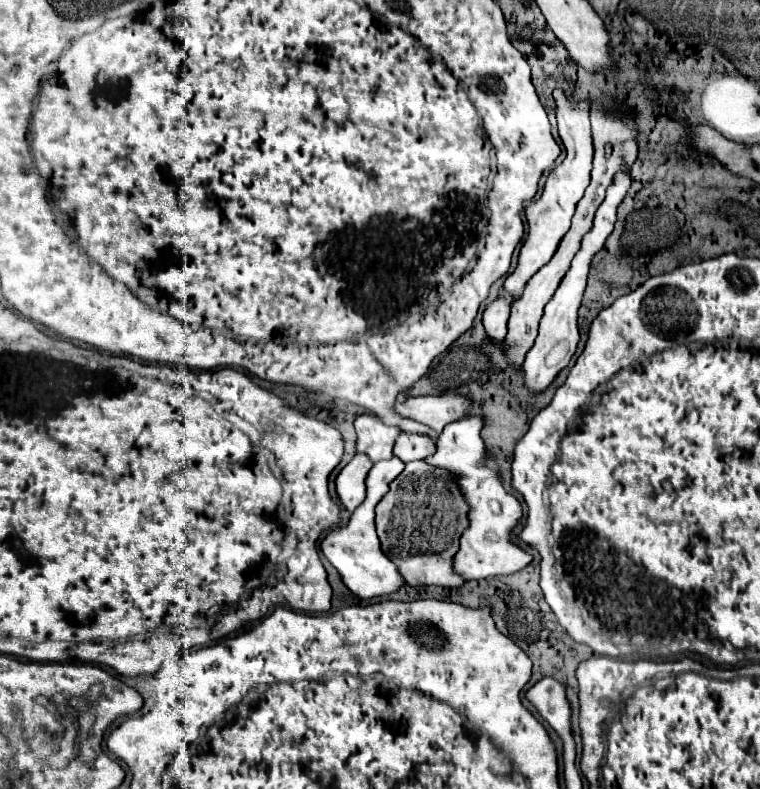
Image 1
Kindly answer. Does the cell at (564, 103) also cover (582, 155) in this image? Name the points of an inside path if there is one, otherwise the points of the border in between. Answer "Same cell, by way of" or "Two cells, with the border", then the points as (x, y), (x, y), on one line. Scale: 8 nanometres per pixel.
Same cell, by way of (577, 129)

